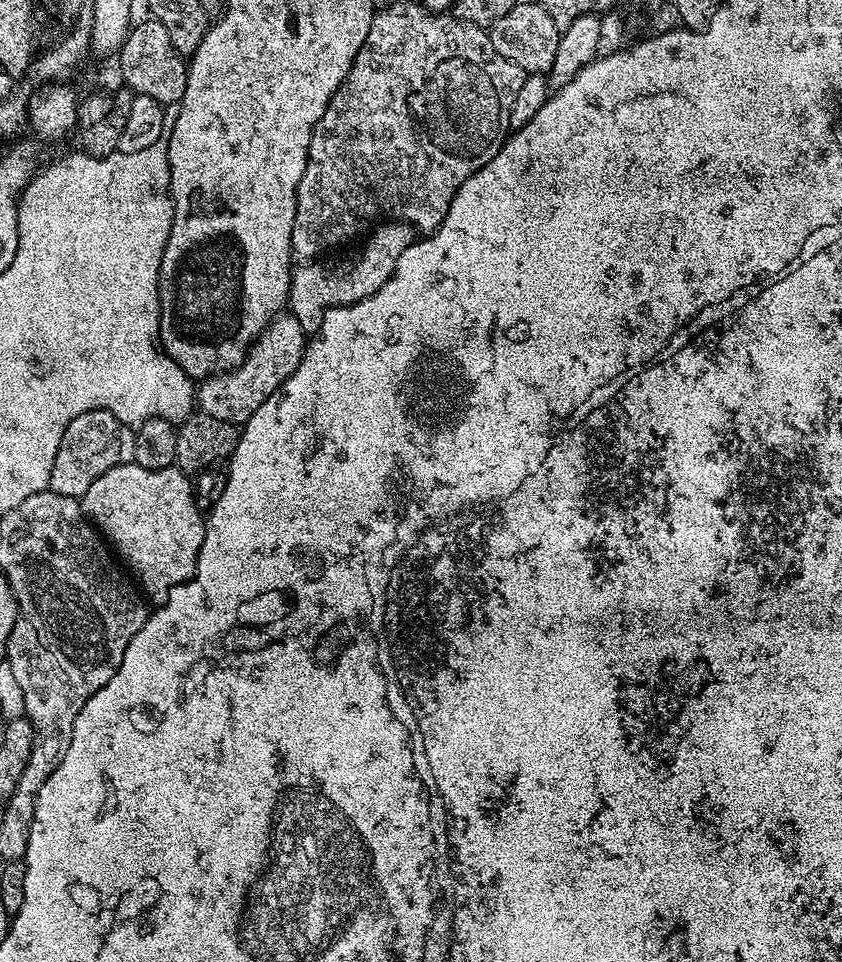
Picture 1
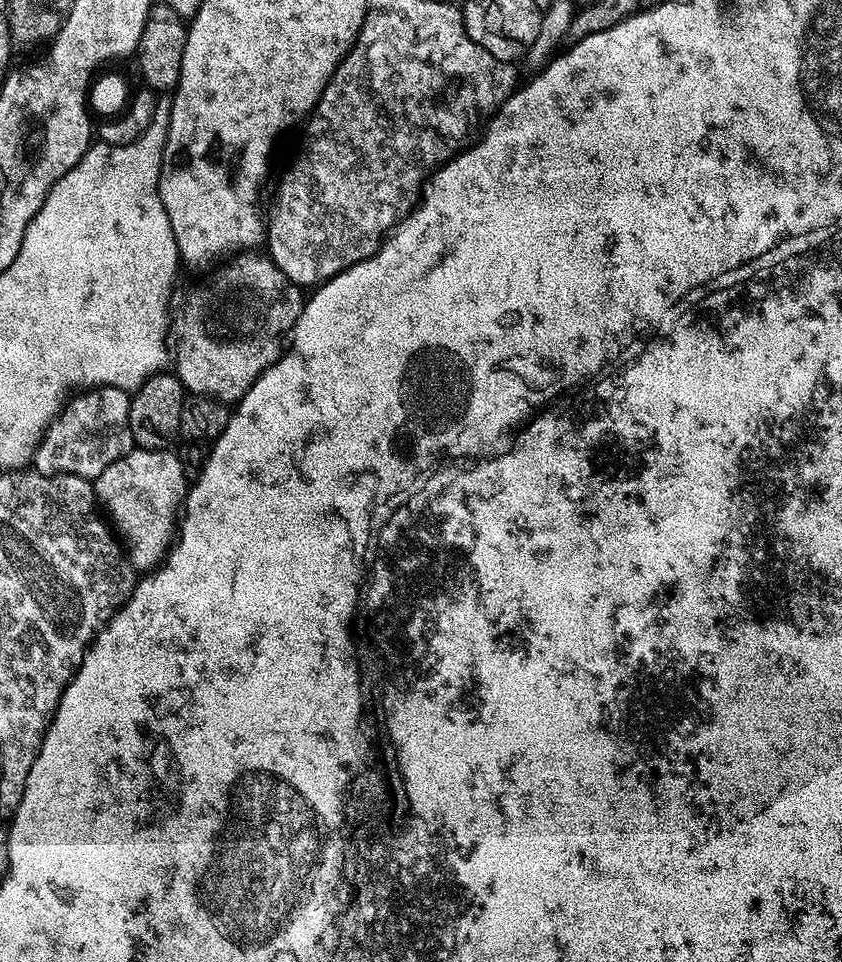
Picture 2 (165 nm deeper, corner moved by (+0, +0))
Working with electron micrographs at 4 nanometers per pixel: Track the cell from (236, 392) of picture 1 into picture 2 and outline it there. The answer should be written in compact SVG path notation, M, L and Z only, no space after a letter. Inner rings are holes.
M240 250L225 262L221 268L216 268L201 284L192 284L189 288L184 288L180 293L173 295L170 300L170 336L174 341L174 364L176 360L175 375L179 376L180 381L184 383L185 389L189 393L197 396L210 396L213 400L221 402L238 402L248 393L250 386L254 386L254 382L271 364L276 363L282 355L282 344L280 348L280 339L287 337L291 333L292 327L298 322L300 311L304 309L305 293L300 285L292 284L290 278L286 278L286 274L282 274L282 270L278 270L278 266L267 255L261 254L256 250Z

